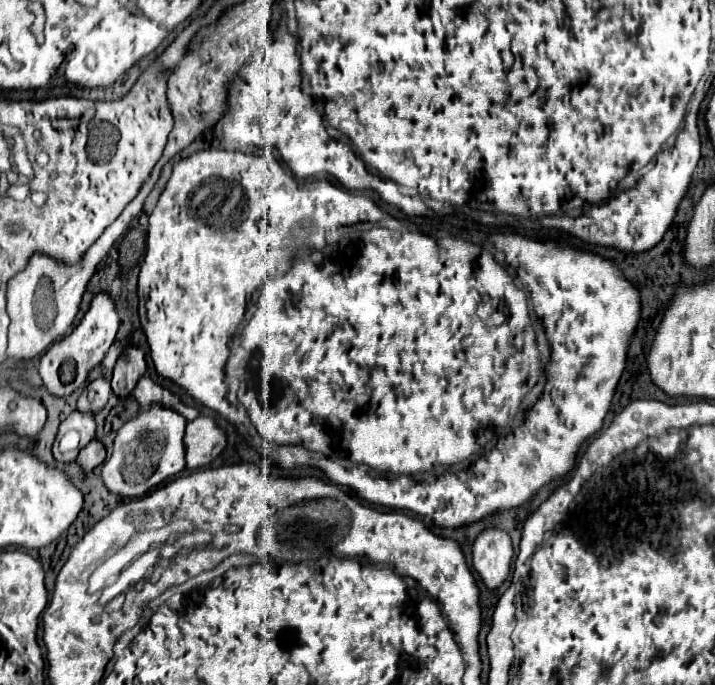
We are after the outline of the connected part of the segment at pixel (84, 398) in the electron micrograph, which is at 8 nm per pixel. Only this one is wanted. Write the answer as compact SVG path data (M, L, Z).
M97 378L81 392L79 402L77 402L77 410L97 414L99 410L105 408L109 396L111 396L111 384L105 378Z

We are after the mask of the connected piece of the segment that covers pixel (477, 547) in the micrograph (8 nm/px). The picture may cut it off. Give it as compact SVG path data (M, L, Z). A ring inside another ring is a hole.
M497 528L483 530L473 544L473 568L489 590L497 590L509 576L513 558L511 538Z

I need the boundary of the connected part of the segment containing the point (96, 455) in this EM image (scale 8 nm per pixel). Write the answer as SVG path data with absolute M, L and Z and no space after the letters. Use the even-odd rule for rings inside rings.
M91 440L77 456L77 464L81 466L83 472L91 472L97 466L101 466L103 462L105 462L105 448L99 440Z

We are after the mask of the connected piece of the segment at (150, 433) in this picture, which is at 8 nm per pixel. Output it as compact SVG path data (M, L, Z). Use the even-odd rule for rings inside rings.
M153 406L149 412L139 412L137 418L129 420L115 438L113 444L113 454L111 458L103 464L103 482L109 492L121 496L121 498L141 498L145 496L151 488L157 488L171 476L179 474L185 470L185 444L183 444L183 434L185 434L185 418L169 408Z

